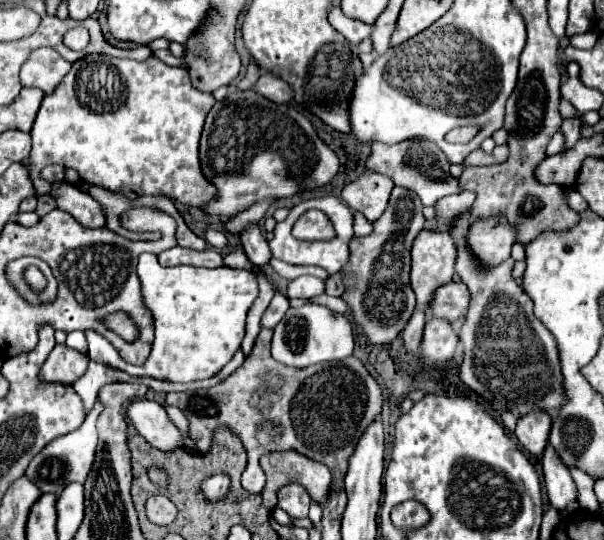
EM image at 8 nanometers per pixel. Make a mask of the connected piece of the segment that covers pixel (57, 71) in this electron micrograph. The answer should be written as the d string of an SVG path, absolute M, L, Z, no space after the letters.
M50 48L36 50L20 70L22 86L40 88L44 94L52 94L62 78L68 74L70 62Z

